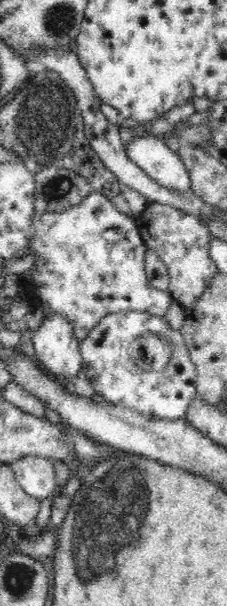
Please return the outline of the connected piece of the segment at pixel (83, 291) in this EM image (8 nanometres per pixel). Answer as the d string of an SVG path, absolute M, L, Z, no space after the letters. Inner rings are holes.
M90 193L80 205L68 207L62 213L40 213L36 210L33 215L31 244L27 251L27 255L36 257L36 267L32 267L32 275L30 279L26 279L20 292L27 297L29 306L40 307L45 317L50 317L52 313L63 315L73 323L74 335L80 343L111 313L148 312L162 318L173 297L169 291L156 289L148 282L144 261L146 251L147 247L135 218L117 211L110 199L103 194ZM106 231L122 231L124 238L120 241L107 241L102 237L102 233Z

